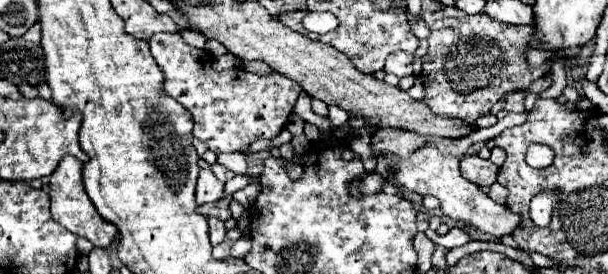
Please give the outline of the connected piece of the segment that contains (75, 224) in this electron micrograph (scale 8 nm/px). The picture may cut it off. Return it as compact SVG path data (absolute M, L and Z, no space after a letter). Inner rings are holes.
M66 155L60 165L56 167L56 171L50 175L50 201L52 201L52 219L58 221L62 227L66 227L68 231L72 231L74 235L86 237L94 247L108 247L112 243L112 239L116 237L118 229L116 225L108 223L106 219L100 217L100 213L96 211L96 207L92 205L90 197L84 191L84 183L82 183L82 175L80 175L80 161L72 155Z

